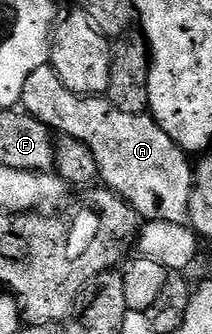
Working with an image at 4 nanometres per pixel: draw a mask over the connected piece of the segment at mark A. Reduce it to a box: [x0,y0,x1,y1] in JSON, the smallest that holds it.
[20,63,196,225]

